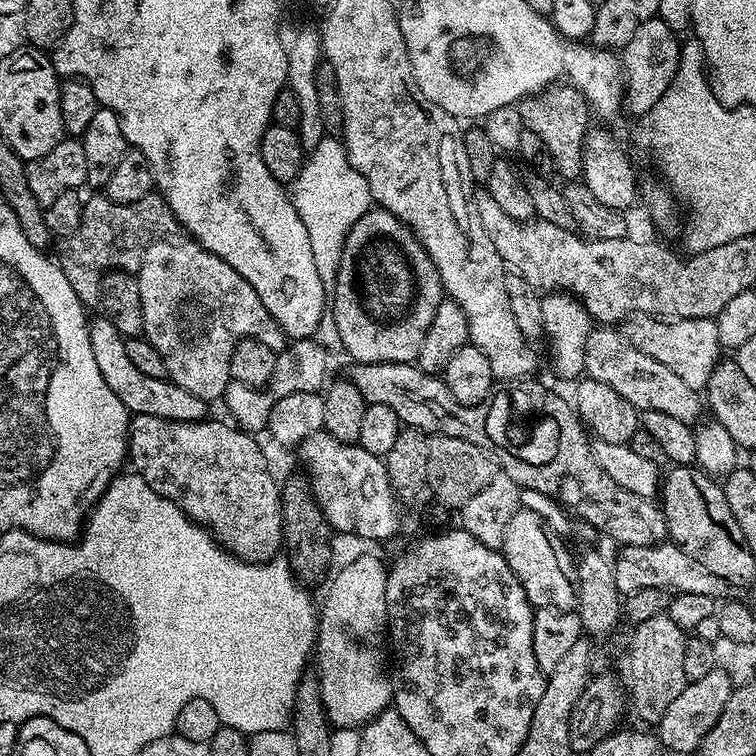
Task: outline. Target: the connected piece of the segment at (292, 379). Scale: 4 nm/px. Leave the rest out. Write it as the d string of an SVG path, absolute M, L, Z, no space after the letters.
M316 338L291 341L284 351L277 355L270 391L251 388L235 382L228 385L223 399L228 400L229 410L236 412L237 421L235 420L235 423L243 431L249 434L260 434L267 429L274 397L294 394L295 392L320 392L325 387L326 381L329 379L328 356L318 341L319 339Z

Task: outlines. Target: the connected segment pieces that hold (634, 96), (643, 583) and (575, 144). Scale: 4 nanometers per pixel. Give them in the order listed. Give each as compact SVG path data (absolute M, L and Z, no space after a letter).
M659 18L641 20L638 30L634 30L634 38L622 50L622 75L624 78L625 109L629 108L637 118L648 115L648 111L656 105L658 98L666 94L666 86L674 78L680 65L681 37L666 22Z
M665 542L650 546L624 546L619 551L614 556L614 582L622 594L657 588L669 594L706 594L706 598L717 602L745 599L745 585L731 584L726 582L726 578L718 578L718 574L694 562L694 558L690 558L690 554L686 554L686 550L682 550L677 544Z
M557 82L543 92L521 100L518 107L524 119L524 127L534 130L534 134L540 135L542 142L546 142L550 158L554 158L555 175L561 176L564 182L575 181L583 173L582 154L590 127L588 99L571 83Z

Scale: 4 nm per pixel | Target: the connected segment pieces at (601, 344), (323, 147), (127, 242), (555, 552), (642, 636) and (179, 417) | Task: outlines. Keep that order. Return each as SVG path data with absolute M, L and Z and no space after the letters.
M615 327L592 328L585 346L584 371L587 379L606 382L606 386L610 386L612 390L618 390L618 394L622 394L622 398L626 398L626 402L630 402L630 406L634 406L640 412L662 410L662 414L670 414L691 425L695 425L701 419L701 393L686 386L686 382L682 382L682 378L678 378L674 370L662 366L662 362L654 362L650 354L642 354L642 350L633 346L623 331Z
M325 135L324 140L318 142L318 146L311 149L307 155L304 168L298 174L296 183L291 185L290 195L292 205L298 210L298 218L302 218L302 226L306 226L306 234L310 234L310 251L314 254L314 266L318 266L318 278L322 278L322 286L326 290L330 290L336 284L344 243L354 222L358 222L358 218L362 218L362 214L372 211L374 207L370 186L366 182L366 178L362 178L362 174L358 174L358 170L354 170L343 139Z
M92 194L92 197L84 200L82 222L78 230L74 230L74 234L63 241L64 249L61 250L60 256L58 255L58 263L66 274L70 286L74 286L78 298L85 302L91 300L96 302L99 301L100 283L106 273L113 270L123 270L133 274L139 272L146 242L153 238L172 238L180 231L181 227L176 221L176 215L172 213L164 197L159 194L149 194L129 204L119 204L103 194Z
M522 507L516 511L514 518L510 518L510 523L506 526L502 551L528 592L533 609L572 610L576 607L574 556L568 553L567 546L559 538L561 539L559 535L550 531L545 520L534 514L534 510Z
M667 614L635 625L633 632L636 633L632 636L632 649L628 652L628 668L632 671L632 704L636 707L637 717L641 721L647 716L657 716L660 720L662 714L666 714L670 702L674 702L674 698L678 698L678 694L682 694L682 690L690 683L682 663L688 636L685 629L679 628Z
M106 318L99 319L93 319L88 326L90 350L94 353L94 362L98 365L102 378L106 378L106 386L110 386L114 394L118 394L118 402L122 402L122 406L126 406L129 413L137 416L166 418L174 422L194 422L203 420L209 415L209 401L190 394L190 390L182 390L182 386L172 383L167 378L155 380L150 378L150 374L142 374L142 370L134 366L130 354L126 354L124 345L126 337L117 330L114 322Z

